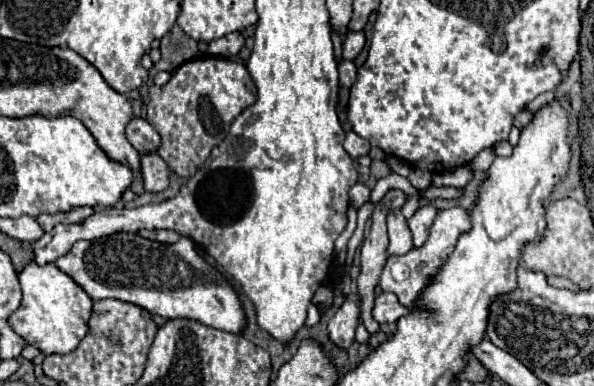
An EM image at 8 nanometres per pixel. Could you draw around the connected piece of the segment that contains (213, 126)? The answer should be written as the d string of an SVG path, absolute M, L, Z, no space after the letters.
M217 56L185 62L165 86L149 88L147 120L161 134L157 154L177 176L193 176L209 158L211 148L223 140L223 132L229 132L233 120L255 100L257 86L243 64Z

